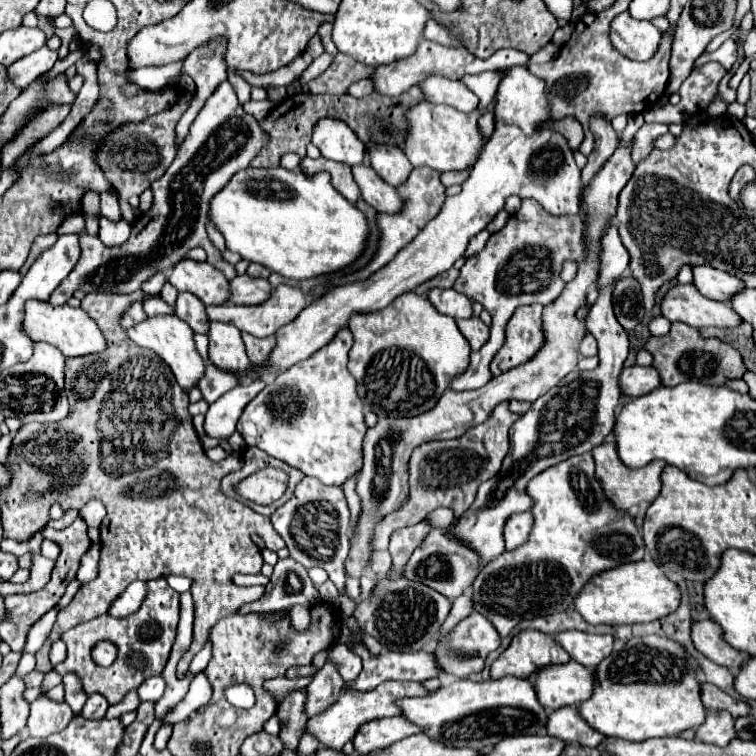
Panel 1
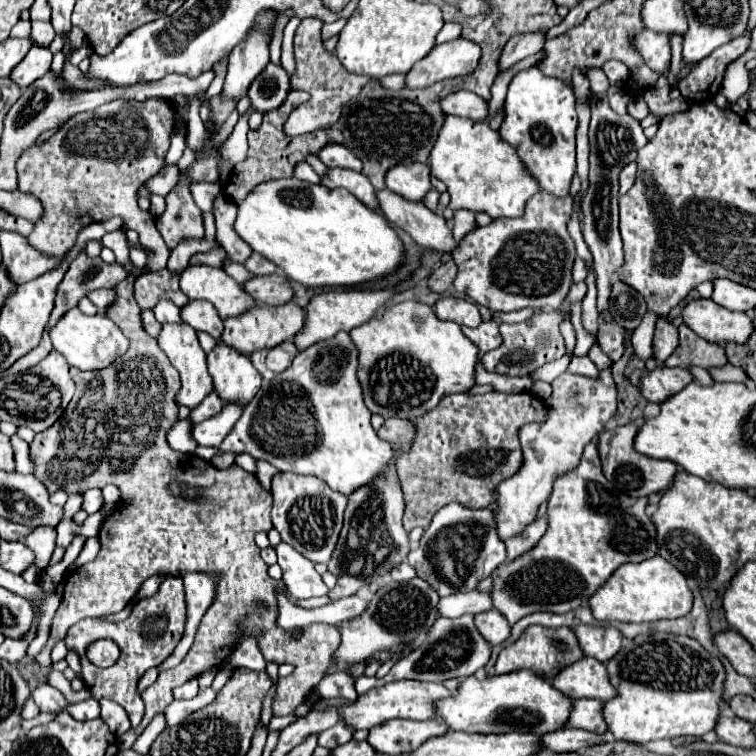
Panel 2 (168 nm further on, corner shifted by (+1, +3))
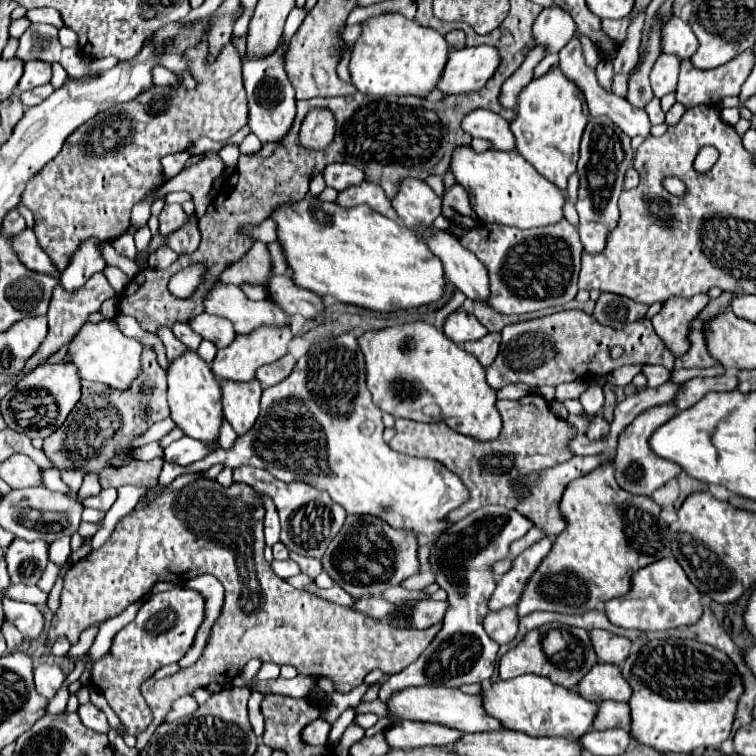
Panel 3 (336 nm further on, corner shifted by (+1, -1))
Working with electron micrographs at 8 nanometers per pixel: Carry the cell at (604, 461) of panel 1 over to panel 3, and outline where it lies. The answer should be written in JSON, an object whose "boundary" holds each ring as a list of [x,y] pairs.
{"boundary":[[[662,404],[662,406],[654,406],[646,412],[642,412],[630,426],[626,426],[618,438],[618,446],[616,446],[616,456],[614,456],[614,470],[616,470],[616,482],[624,488],[630,490],[630,494],[642,494],[642,496],[650,496],[654,490],[658,490],[660,486],[664,486],[668,480],[676,478],[682,468],[674,462],[666,462],[664,458],[658,458],[652,454],[650,446],[648,446],[648,438],[650,434],[662,426],[664,422],[668,422],[672,416],[676,414],[674,406],[670,404]]]}

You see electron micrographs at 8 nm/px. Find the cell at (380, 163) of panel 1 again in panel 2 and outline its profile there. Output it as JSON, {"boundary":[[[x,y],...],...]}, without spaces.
{"boundary":[[[398,164],[386,174],[386,188],[410,202],[422,202],[430,184],[430,168],[424,164]]]}

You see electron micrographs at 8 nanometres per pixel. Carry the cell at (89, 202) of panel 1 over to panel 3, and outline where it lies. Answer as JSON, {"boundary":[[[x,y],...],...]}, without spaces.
{"boundary":[[[90,240],[90,242],[84,242],[78,250],[78,254],[74,254],[70,266],[62,272],[62,286],[66,286],[66,290],[76,290],[80,288],[86,278],[90,278],[94,272],[102,272],[106,266],[106,262],[102,260],[102,256],[98,254],[98,248],[96,248],[96,240]]]}

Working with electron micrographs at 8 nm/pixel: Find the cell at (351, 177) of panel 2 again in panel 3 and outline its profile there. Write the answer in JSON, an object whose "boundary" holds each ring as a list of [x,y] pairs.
{"boundary":[[[366,180],[356,184],[356,186],[342,190],[338,194],[336,202],[344,208],[350,208],[350,206],[356,206],[356,204],[368,204],[372,210],[380,212],[386,218],[392,218],[392,220],[398,218],[394,208],[390,206],[390,200],[386,198],[384,190],[378,184],[372,184],[372,182],[366,182]]]}

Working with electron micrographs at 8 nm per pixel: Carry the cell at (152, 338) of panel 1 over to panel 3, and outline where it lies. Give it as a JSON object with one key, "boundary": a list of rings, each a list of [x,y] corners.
{"boundary":[[[186,350],[174,358],[168,366],[168,404],[172,410],[172,420],[186,436],[216,442],[218,428],[222,422],[222,404],[220,404],[220,384],[212,374],[212,368],[198,356],[194,350]]]}

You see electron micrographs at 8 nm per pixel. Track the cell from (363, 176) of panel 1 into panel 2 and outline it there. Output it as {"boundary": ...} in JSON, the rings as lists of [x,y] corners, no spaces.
{"boundary":[[[380,190],[376,194],[384,216],[396,226],[404,228],[424,250],[452,254],[458,248],[458,242],[452,236],[452,228],[438,212],[432,212],[418,202],[406,202],[402,196],[390,190]]]}

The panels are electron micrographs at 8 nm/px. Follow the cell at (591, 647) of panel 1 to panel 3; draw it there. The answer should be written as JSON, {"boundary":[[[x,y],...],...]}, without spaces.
{"boundary":[[[590,630],[590,640],[600,662],[618,664],[630,654],[630,640],[608,630]]]}

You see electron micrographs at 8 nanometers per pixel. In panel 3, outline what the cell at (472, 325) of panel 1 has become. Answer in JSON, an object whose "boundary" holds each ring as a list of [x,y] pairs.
{"boundary":[[[486,334],[480,340],[474,342],[466,342],[462,344],[462,348],[470,354],[474,354],[482,366],[490,366],[498,354],[498,346],[500,346],[500,334]]]}

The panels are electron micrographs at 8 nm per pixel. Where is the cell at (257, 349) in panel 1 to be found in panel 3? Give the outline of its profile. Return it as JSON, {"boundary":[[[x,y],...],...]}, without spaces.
{"boundary":[[[286,354],[284,358],[258,368],[256,378],[260,380],[262,388],[268,388],[268,386],[274,386],[274,384],[282,382],[294,370],[294,366],[296,366],[296,358],[292,354]]]}

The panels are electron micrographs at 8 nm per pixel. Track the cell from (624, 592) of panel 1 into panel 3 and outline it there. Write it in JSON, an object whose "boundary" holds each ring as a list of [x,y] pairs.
{"boundary":[[[666,556],[658,562],[652,562],[646,568],[640,568],[630,578],[630,592],[608,600],[604,604],[606,616],[614,626],[620,628],[638,628],[638,630],[670,630],[680,626],[690,626],[702,616],[700,592],[680,570],[678,562],[672,556]]]}

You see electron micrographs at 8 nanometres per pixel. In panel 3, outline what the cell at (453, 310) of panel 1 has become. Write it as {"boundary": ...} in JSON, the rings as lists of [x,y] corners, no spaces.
{"boundary":[[[462,310],[452,312],[444,322],[444,334],[456,344],[464,344],[468,340],[478,340],[488,334],[488,330],[478,322],[474,314],[466,314]]]}

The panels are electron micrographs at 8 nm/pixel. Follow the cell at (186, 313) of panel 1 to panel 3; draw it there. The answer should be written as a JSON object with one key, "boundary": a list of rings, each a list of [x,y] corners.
{"boundary":[[[206,312],[198,314],[196,318],[192,318],[192,320],[190,320],[190,326],[192,326],[192,330],[196,330],[204,340],[214,342],[216,348],[226,348],[226,346],[234,340],[234,336],[236,336],[234,328],[230,326],[230,320],[226,320],[226,318],[222,318],[222,316],[210,316],[210,314],[206,314]]]}

